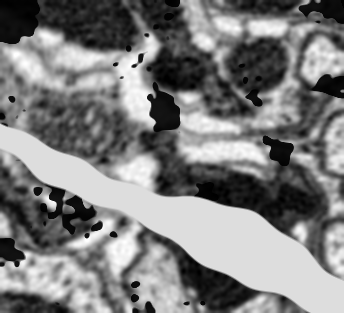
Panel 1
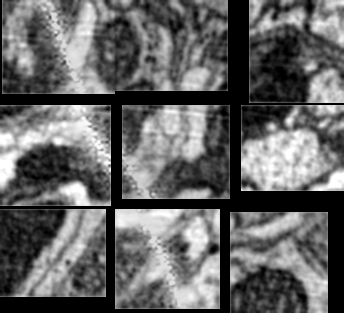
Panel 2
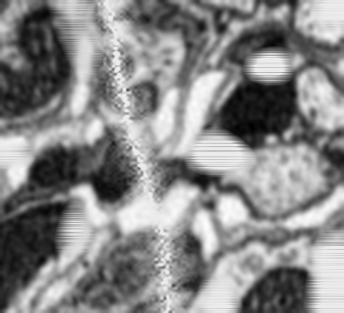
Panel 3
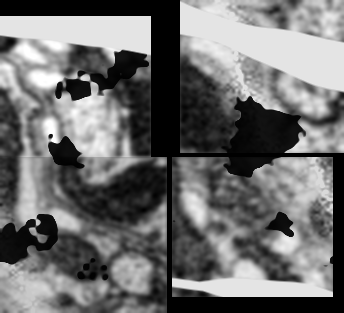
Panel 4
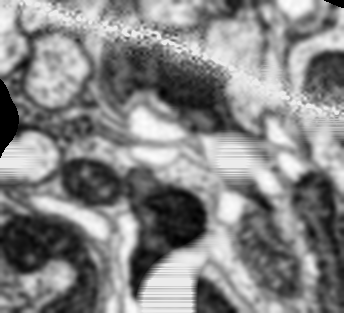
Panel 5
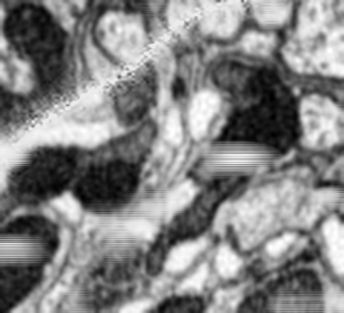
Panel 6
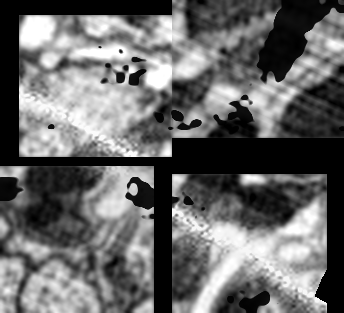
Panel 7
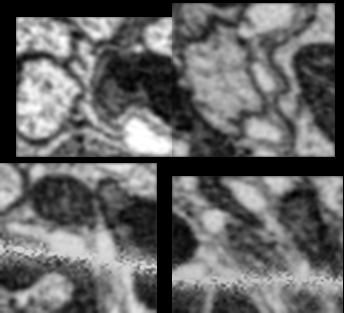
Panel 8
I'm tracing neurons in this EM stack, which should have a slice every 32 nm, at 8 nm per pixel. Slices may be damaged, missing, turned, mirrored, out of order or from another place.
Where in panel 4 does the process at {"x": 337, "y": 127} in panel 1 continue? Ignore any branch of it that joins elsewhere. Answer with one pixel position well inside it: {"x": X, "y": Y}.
{"x": 318, "y": 25}

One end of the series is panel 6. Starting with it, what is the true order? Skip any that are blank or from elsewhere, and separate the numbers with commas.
6, 4, 8, 5, 7, 2, 3, 1

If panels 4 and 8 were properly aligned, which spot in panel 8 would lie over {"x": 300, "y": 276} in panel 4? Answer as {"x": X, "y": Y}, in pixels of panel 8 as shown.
{"x": 205, "y": 188}

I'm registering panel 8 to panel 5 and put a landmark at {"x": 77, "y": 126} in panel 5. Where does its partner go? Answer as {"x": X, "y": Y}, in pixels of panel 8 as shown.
{"x": 67, "y": 149}

